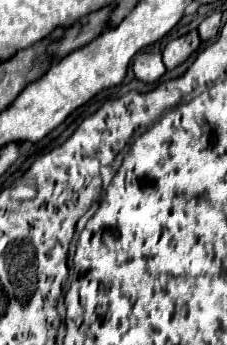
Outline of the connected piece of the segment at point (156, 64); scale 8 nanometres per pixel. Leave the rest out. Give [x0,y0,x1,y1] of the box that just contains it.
[133,50,165,82]

